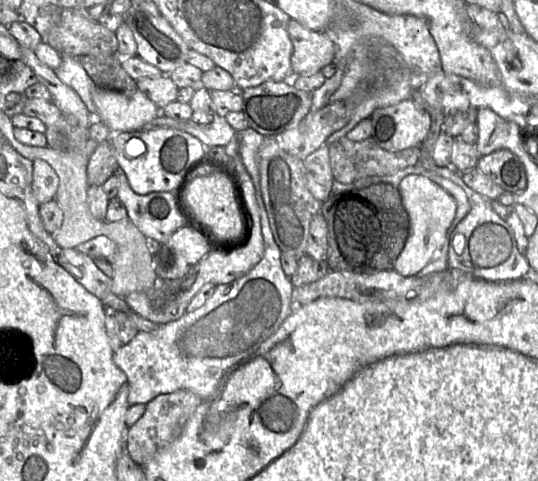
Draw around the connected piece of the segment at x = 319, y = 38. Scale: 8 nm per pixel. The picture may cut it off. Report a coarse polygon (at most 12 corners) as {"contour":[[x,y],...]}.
{"contour":[[295,20],[287,30],[294,77],[333,63],[336,46],[325,32]]}

